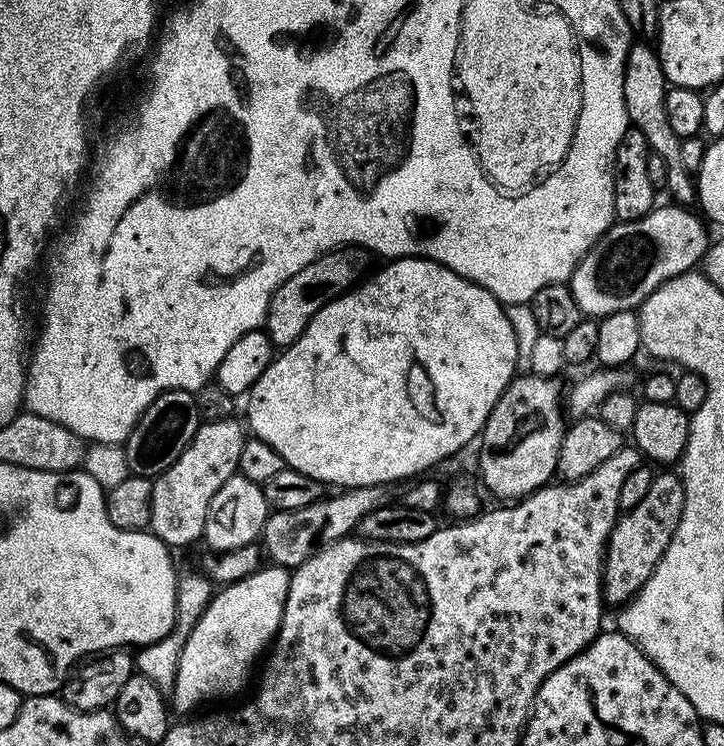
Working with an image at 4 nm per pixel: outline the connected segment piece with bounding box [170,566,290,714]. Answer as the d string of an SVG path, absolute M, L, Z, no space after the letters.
M264 566L253 576L247 576L236 584L221 587L213 595L202 618L198 618L198 626L190 630L190 638L186 638L186 646L182 646L182 658L178 658L176 685L170 693L170 704L175 711L177 708L180 714L192 714L199 709L196 707L203 700L224 700L227 696L236 696L243 690L244 683L252 676L252 663L256 659L257 661L261 659L262 653L276 639L276 631L280 629L286 606L289 575L287 568Z

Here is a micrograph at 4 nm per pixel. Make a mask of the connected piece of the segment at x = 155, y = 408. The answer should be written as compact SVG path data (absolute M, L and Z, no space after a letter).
M173 388L171 392L162 392L150 402L148 409L140 415L139 422L126 443L123 445L124 457L128 463L129 473L133 476L147 476L155 478L161 476L188 448L188 443L194 438L202 417L196 397L193 393L184 392L180 388Z

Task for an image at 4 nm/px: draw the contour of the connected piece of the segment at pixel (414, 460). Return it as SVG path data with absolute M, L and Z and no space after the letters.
M402 256L385 264L388 264L385 268L378 269L376 273L373 271L363 282L349 288L329 304L323 304L318 314L310 318L306 330L302 330L298 339L273 358L266 370L262 370L262 378L254 382L251 392L246 396L246 424L251 435L274 446L274 450L282 454L287 467L298 470L325 486L340 484L336 486L347 490L371 484L392 484L396 480L407 481L427 473L424 472L427 468L442 463L447 456L462 451L471 440L473 443L479 437L484 431L486 418L490 418L490 410L494 410L498 398L518 372L518 342L514 342L514 326L510 326L505 305L496 300L490 290L454 274L454 270L438 262L424 260L421 256Z

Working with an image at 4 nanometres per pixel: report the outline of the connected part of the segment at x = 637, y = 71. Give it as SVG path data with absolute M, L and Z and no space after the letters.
M636 43L628 49L622 78L622 98L626 106L629 125L642 130L649 152L659 154L662 162L666 162L667 195L672 195L669 197L681 206L695 205L697 203L696 181L693 173L688 172L686 166L682 166L681 138L678 134L674 134L674 129L670 127L670 122L666 119L666 94L670 85L662 70L660 56L651 43Z

